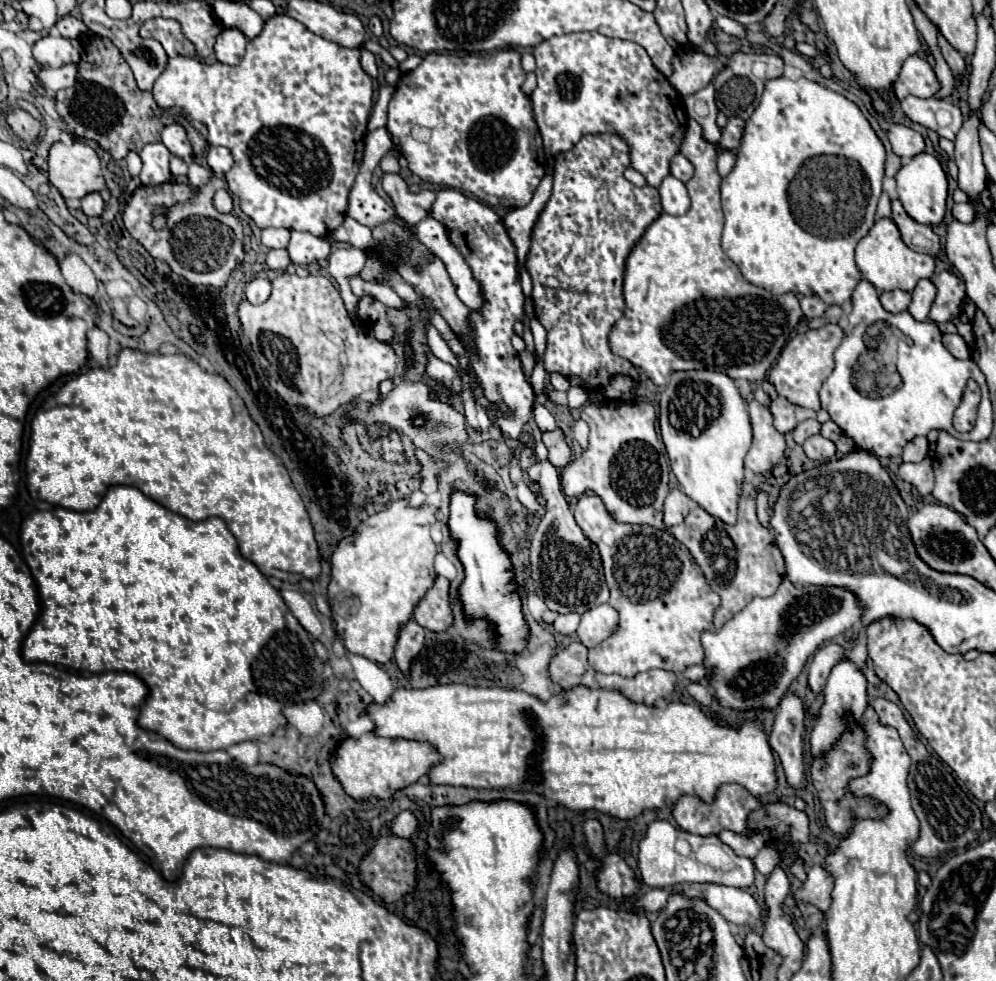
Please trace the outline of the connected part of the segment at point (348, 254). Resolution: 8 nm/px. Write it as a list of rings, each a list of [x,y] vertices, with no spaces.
[[[348,248],[348,250],[336,250],[334,254],[330,254],[330,266],[328,272],[336,278],[336,282],[340,284],[340,294],[346,306],[346,310],[350,312],[350,316],[356,316],[356,306],[358,306],[358,297],[351,291],[349,282],[350,276],[360,274],[360,270],[364,268],[366,262],[366,254],[358,248]]]

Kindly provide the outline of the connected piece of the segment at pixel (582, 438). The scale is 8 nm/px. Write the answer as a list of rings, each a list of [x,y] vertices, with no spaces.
[[[578,420],[574,426],[574,440],[580,444],[582,450],[588,448],[588,424],[584,420]]]

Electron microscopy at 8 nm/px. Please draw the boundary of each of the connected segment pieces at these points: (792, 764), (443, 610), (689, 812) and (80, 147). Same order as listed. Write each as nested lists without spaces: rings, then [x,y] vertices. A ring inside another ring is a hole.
[[[788,692],[780,702],[780,710],[776,712],[776,720],[770,732],[770,746],[780,754],[788,784],[792,788],[800,788],[804,780],[802,766],[802,732],[804,732],[804,708],[802,702]]]
[[[436,576],[432,588],[424,594],[424,598],[414,608],[414,620],[432,632],[442,632],[452,626],[452,610],[448,602],[448,586],[450,582],[444,576]]]
[[[724,784],[720,790],[718,790],[718,796],[712,804],[704,804],[700,798],[696,796],[682,796],[676,806],[674,806],[674,818],[676,822],[680,824],[682,830],[690,832],[690,834],[700,834],[700,836],[716,836],[720,834],[722,830],[732,830],[732,832],[738,832],[738,834],[746,834],[746,820],[748,820],[748,814],[756,808],[760,808],[762,804],[742,786],[738,784]]]
[[[56,142],[50,150],[48,166],[50,184],[64,198],[84,198],[106,188],[100,158],[86,142]]]

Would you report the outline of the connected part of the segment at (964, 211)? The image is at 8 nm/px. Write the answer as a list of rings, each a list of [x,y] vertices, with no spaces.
[[[954,204],[952,216],[964,224],[970,224],[974,220],[974,210],[970,204]]]

